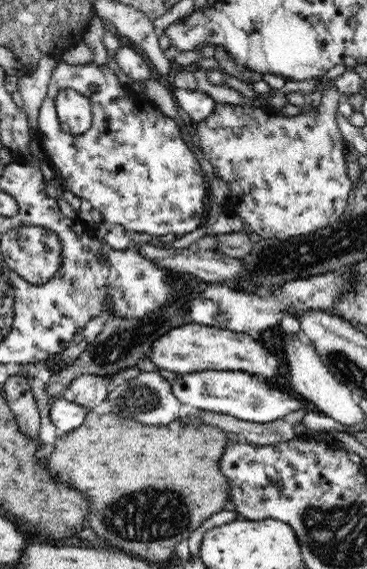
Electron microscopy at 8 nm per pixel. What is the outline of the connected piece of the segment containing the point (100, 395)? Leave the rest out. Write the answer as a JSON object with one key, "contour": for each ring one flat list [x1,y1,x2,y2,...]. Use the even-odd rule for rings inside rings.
{"contour":[[86,374,71,381,62,397,91,410,106,399,112,385,109,376]]}

